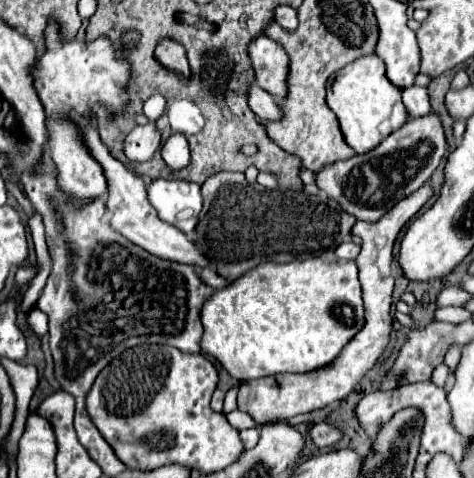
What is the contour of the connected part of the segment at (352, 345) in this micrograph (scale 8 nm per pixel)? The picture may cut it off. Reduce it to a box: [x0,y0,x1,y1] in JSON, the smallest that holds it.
[238,181,432,427]

